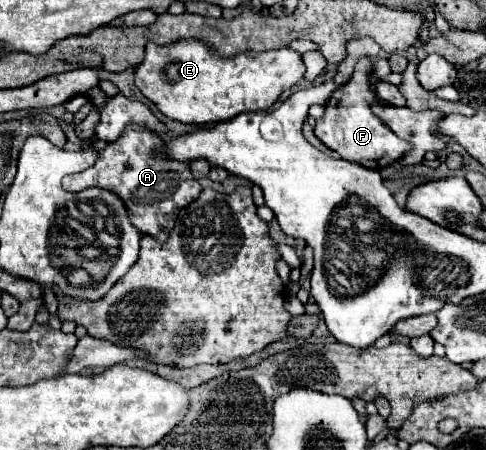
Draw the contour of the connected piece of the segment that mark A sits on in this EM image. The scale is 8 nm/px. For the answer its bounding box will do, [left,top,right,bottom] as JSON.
[62,125,202,243]

